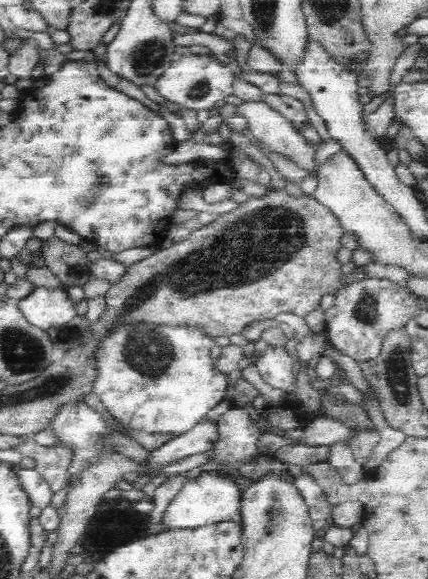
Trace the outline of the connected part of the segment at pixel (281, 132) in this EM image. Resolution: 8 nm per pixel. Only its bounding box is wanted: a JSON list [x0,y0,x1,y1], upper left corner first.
[235,101,315,173]

